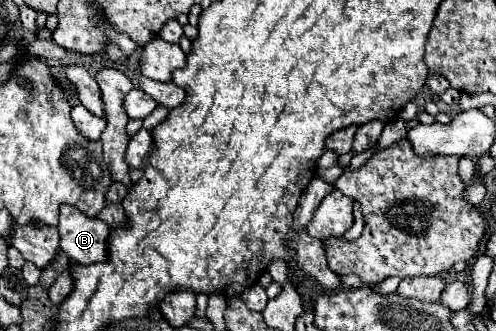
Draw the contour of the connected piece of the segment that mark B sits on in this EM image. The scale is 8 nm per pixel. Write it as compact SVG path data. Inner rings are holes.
M61 205L57 229L61 237L59 247L69 255L71 261L89 265L107 257L109 225L99 217L83 217L79 209Z

